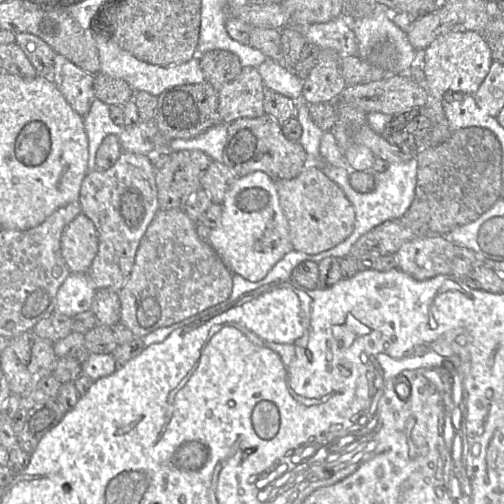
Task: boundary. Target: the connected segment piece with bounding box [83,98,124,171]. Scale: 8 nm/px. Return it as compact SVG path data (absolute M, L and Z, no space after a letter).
M94 99L88 113L83 117L84 130L88 138L88 171L96 169L96 153L108 135L119 136L124 126L115 125L109 115L109 105Z

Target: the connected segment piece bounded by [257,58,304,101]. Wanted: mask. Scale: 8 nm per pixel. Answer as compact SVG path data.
M267 58L257 67L266 89L273 90L292 101L302 100L304 81L291 68Z

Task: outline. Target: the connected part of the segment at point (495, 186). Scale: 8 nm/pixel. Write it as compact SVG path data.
M466 127L453 131L442 143L417 154L415 198L400 218L416 237L446 235L477 220L501 199L502 146L488 129Z

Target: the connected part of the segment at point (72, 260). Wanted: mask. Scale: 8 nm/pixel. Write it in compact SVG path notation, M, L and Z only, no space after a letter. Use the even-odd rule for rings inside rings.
M80 213L62 231L60 250L70 273L86 274L98 251L93 222Z

